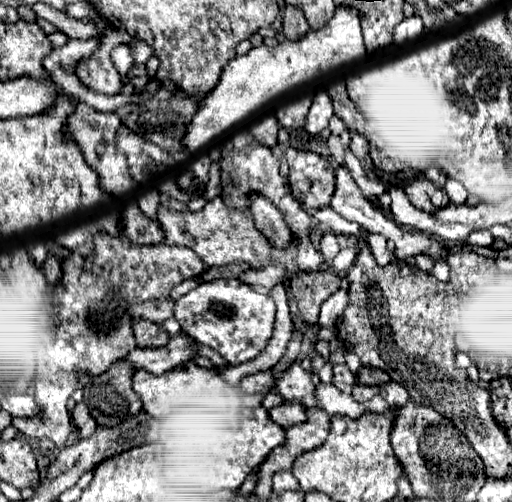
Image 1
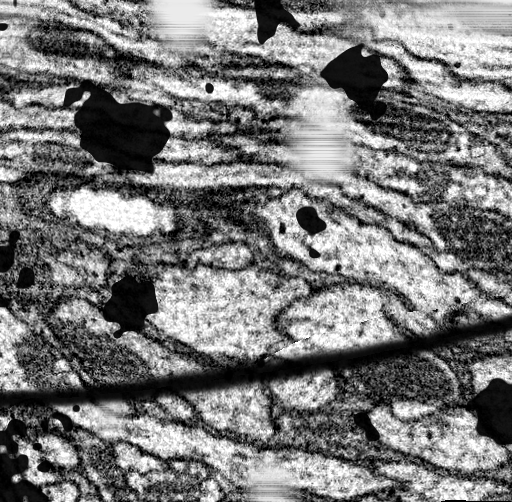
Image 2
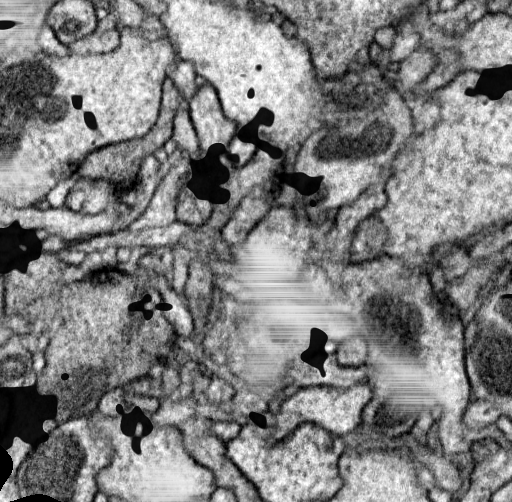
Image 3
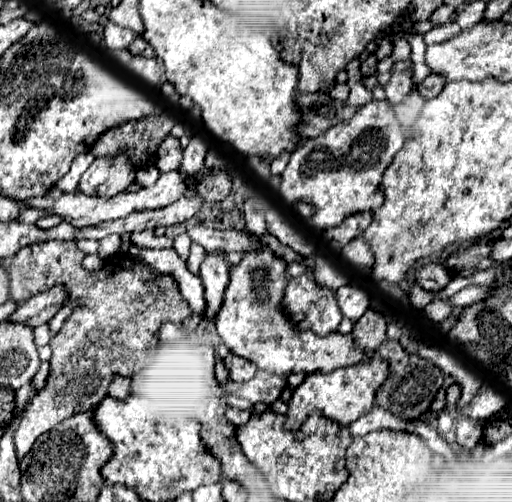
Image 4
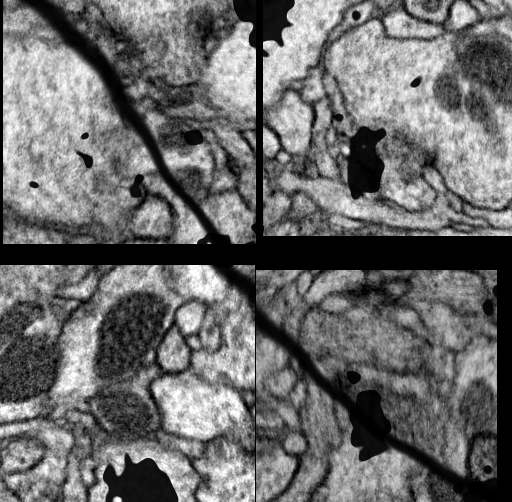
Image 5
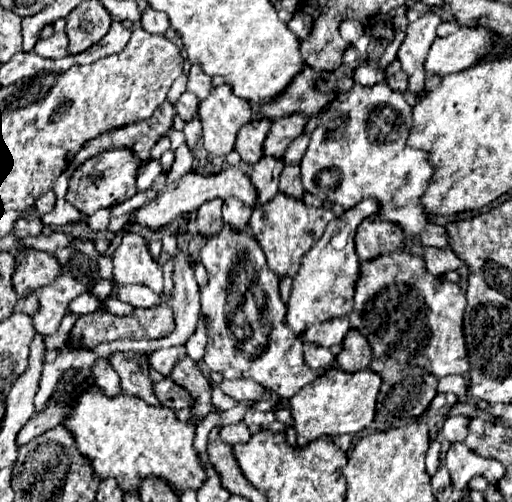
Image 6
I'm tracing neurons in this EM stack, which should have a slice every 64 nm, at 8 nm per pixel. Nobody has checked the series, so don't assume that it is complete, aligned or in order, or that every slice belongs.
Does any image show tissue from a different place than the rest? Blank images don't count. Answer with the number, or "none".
2

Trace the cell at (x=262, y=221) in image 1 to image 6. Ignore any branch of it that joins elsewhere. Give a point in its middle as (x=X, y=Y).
(x=266, y=176)

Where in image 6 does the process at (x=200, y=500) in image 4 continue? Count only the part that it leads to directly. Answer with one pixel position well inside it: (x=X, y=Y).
(x=213, y=495)

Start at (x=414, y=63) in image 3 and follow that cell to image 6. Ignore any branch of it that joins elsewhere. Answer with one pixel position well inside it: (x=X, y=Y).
(x=399, y=82)

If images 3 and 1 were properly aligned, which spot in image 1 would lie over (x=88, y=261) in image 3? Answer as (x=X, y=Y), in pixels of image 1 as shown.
(x=420, y=256)

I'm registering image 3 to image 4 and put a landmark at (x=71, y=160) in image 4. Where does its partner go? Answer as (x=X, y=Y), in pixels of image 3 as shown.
(x=58, y=177)

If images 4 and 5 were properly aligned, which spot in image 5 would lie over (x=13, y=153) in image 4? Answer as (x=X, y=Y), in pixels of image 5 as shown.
(x=502, y=167)

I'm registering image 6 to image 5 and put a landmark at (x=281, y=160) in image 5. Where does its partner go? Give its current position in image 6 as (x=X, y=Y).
(x=235, y=161)

